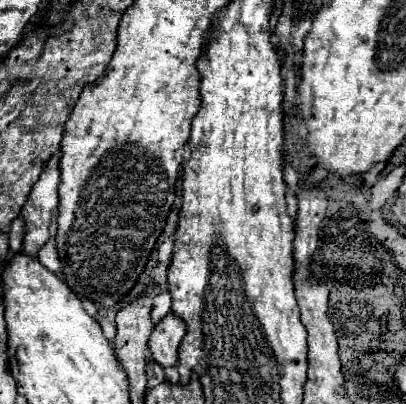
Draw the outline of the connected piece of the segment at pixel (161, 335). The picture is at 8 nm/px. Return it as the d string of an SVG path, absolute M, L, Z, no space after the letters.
M172 312L168 316L164 316L156 324L156 328L150 336L150 342L148 342L154 362L158 362L162 366L174 366L174 362L178 358L178 346L180 346L180 340L184 334L186 334L186 324L180 316L172 314Z

